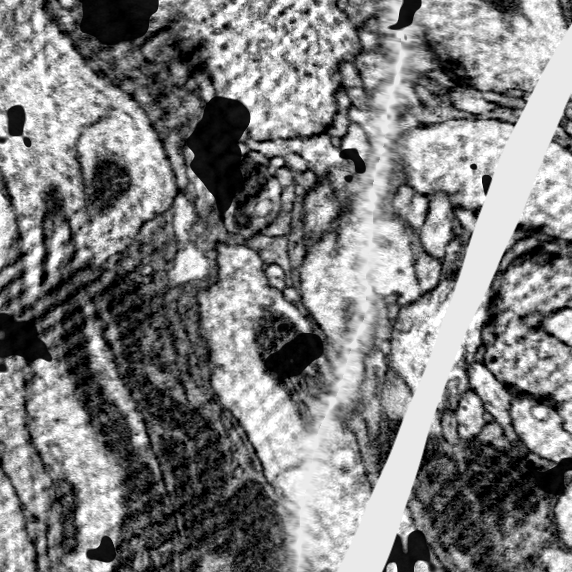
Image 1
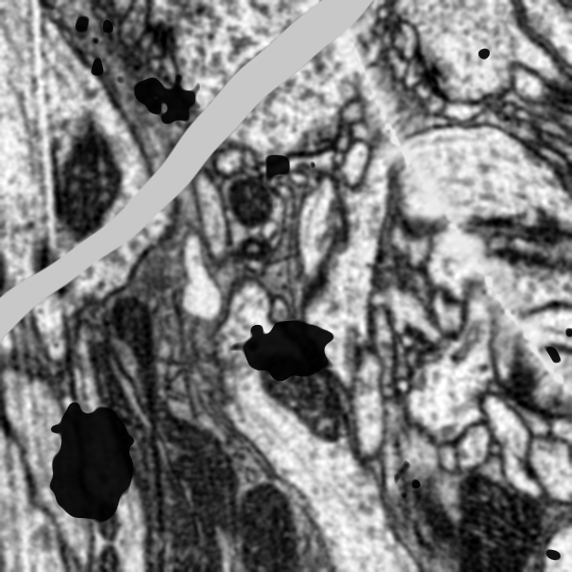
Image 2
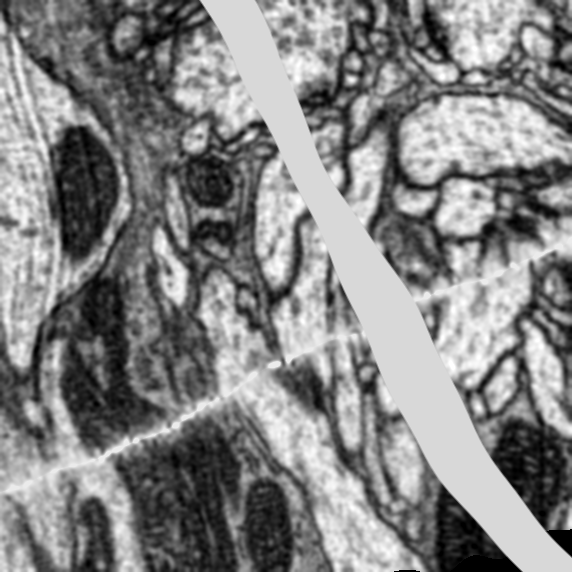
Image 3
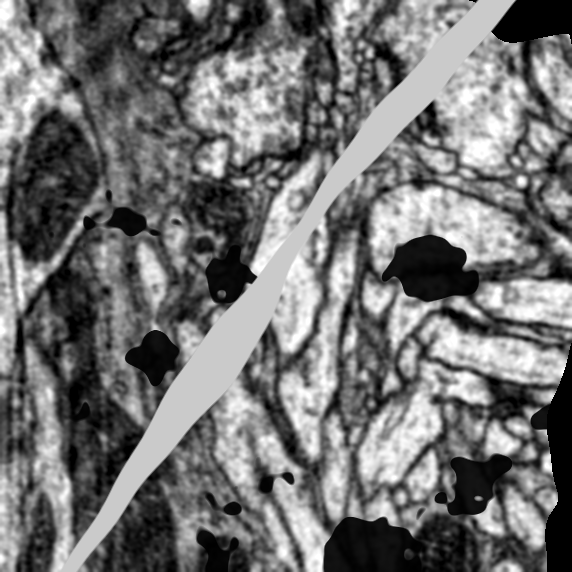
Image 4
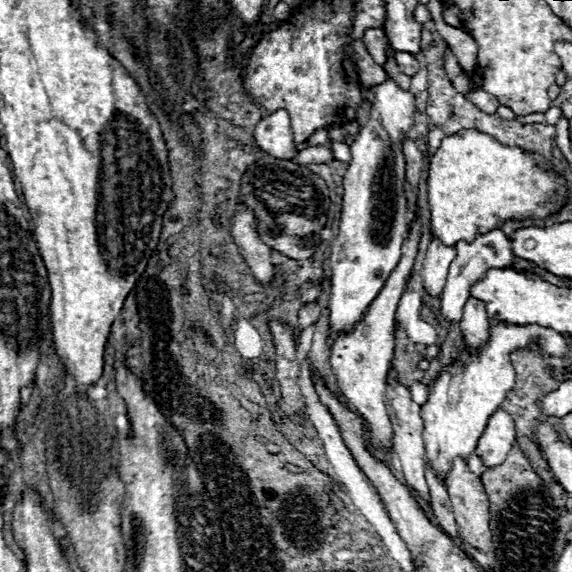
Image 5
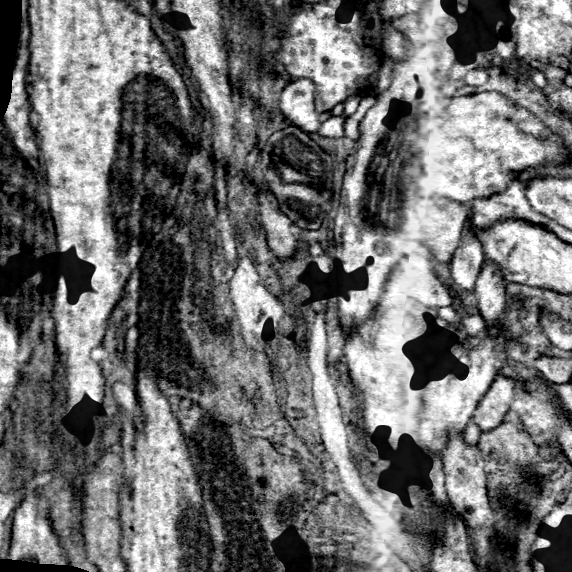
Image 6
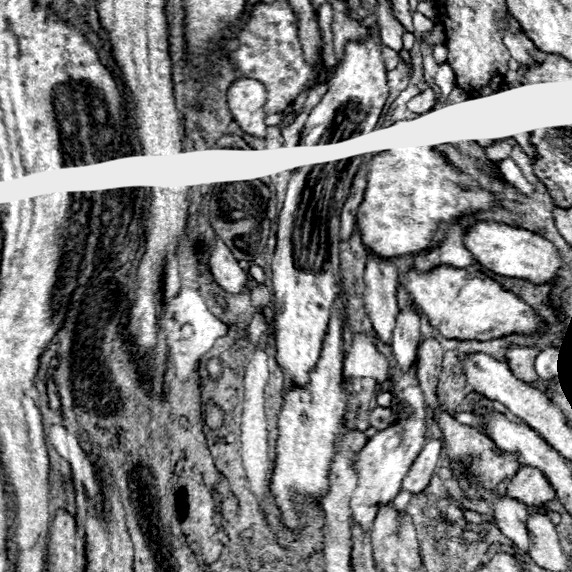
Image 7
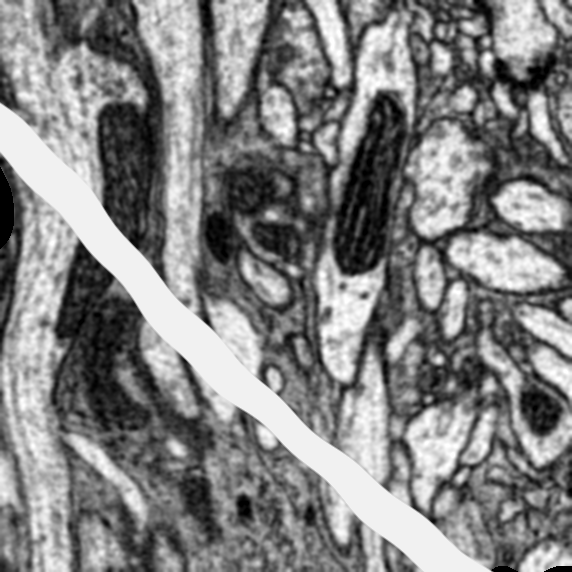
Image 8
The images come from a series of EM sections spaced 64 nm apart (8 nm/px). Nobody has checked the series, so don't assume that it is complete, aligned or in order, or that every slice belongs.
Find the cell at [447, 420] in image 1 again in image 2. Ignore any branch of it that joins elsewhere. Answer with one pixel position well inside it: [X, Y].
[448, 458]

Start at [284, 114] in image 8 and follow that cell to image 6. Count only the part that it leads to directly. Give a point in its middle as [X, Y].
[298, 98]

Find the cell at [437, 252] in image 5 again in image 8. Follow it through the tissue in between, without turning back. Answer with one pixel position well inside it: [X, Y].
[430, 268]

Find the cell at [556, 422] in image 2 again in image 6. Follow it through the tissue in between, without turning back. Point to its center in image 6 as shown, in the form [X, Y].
[557, 370]

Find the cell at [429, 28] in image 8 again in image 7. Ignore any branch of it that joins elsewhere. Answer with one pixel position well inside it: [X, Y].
[392, 31]

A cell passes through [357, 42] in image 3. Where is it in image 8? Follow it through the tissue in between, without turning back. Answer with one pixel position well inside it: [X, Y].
[366, 6]

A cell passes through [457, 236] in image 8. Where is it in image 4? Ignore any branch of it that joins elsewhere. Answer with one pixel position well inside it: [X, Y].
[447, 339]

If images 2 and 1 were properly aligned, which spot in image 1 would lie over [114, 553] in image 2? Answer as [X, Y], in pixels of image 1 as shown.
[79, 527]

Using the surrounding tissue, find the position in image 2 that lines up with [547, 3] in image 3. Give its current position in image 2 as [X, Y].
[533, 35]

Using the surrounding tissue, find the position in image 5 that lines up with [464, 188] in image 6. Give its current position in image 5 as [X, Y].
[454, 233]

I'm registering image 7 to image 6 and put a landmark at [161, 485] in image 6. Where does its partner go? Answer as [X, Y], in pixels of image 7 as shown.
[103, 533]

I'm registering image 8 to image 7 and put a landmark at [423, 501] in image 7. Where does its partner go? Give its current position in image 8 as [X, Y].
[484, 466]

